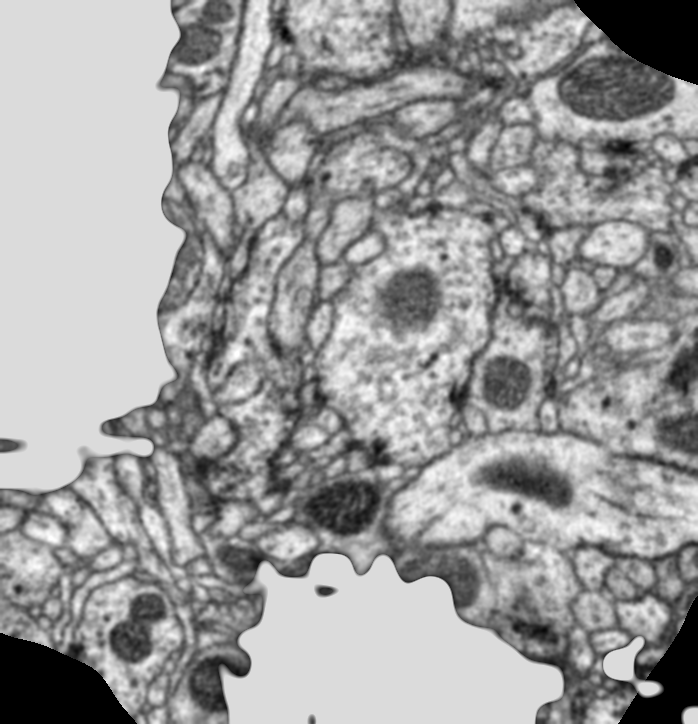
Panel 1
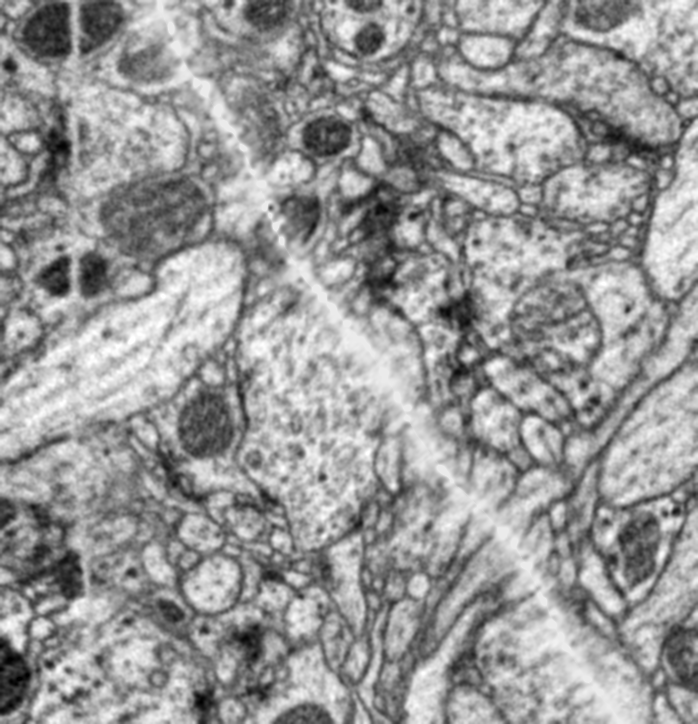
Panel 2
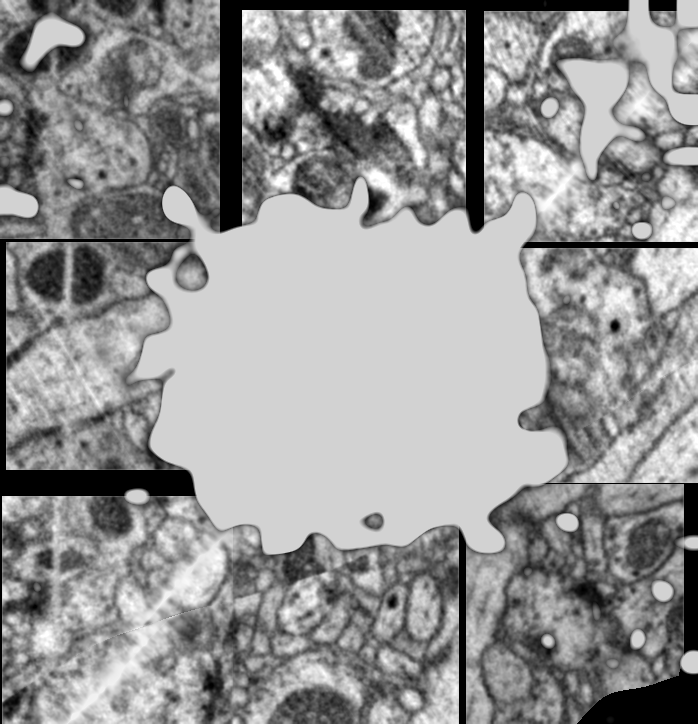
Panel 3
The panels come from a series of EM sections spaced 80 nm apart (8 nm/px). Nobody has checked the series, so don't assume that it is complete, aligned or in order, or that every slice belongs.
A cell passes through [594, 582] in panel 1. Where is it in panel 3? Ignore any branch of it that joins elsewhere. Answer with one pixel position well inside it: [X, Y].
[11, 332]

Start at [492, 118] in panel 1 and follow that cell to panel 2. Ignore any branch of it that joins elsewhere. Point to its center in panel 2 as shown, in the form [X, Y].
[339, 568]

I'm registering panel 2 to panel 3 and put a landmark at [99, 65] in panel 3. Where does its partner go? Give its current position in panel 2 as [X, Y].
[129, 45]

